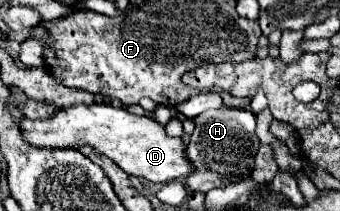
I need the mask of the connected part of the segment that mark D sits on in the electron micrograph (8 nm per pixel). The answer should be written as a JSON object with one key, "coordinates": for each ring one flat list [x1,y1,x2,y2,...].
{"coordinates":[[111,103,93,105,71,105,55,111,47,119,27,119,19,121,23,139,33,147,45,149,79,149,83,145,93,147,97,153,109,157,127,175,143,177,151,183,169,183,175,179,185,179,193,173,193,165,185,157,185,143,181,137,167,137,165,129,151,117,139,117,123,107,113,107]]}

